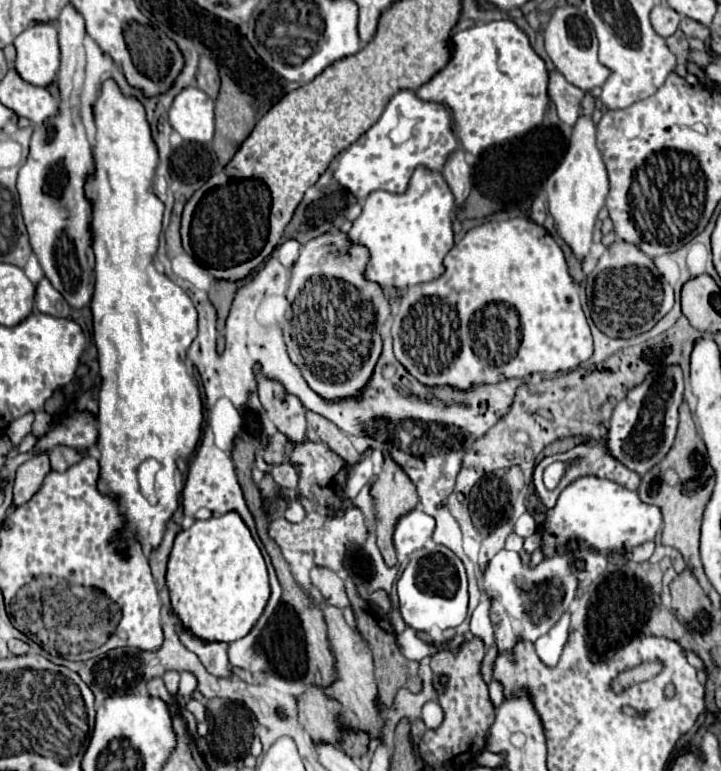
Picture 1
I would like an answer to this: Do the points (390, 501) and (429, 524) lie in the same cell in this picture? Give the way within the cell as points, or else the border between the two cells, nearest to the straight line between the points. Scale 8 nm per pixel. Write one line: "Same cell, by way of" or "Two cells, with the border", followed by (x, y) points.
Two cells, with the border (400, 560), (393, 541), (396, 524), (403, 515), (407, 515), (408, 512), (414, 511), (420, 506)

